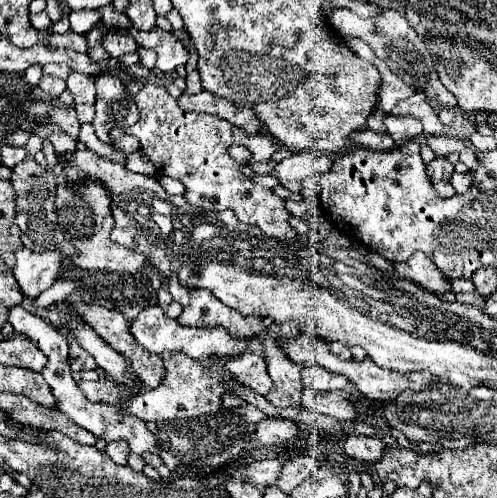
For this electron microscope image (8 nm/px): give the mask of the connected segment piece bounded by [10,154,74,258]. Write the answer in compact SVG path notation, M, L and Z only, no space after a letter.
M26 156L20 164L16 164L12 168L12 178L10 178L14 190L16 190L16 218L14 224L22 230L22 242L28 250L32 252L46 252L46 250L54 250L60 252L64 258L72 258L74 256L74 248L68 240L64 240L58 222L56 222L56 180L52 176L50 170L42 168L34 156Z

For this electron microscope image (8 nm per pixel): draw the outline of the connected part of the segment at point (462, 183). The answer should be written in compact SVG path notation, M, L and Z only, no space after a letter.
M454 172L452 175L452 186L456 188L456 192L466 192L472 186L472 180L474 180L474 176L470 172Z

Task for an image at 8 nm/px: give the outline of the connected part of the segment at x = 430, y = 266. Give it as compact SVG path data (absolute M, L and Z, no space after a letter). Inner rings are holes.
M424 252L412 254L410 260L394 264L394 268L402 278L414 280L424 290L430 290L436 294L444 294L444 292L452 290L452 280L442 270L438 270L438 266ZM442 282L444 282L444 286L442 286Z

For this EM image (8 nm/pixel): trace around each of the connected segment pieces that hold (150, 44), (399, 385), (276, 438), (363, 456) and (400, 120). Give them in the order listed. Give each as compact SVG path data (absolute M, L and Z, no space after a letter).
M152 28L148 32L132 30L132 36L140 46L150 48L158 54L156 66L162 72L174 72L176 66L188 62L188 50L172 32L164 32L160 28Z
M370 358L344 366L340 372L344 376L348 376L348 380L366 398L376 400L376 402L392 402L392 400L396 400L396 396L402 390L412 388L412 382L408 382L406 376L388 374L388 370L376 366L374 360L370 360Z
M266 418L258 424L256 440L264 446L274 446L280 442L288 442L298 434L298 426L292 420L284 418Z
M350 434L344 442L344 452L346 456L350 458L356 458L360 462L366 462L366 464L374 464L382 458L382 452L384 452L386 444L380 440L380 438L370 438L370 436L356 436L356 434Z
M388 114L384 118L384 124L386 124L386 130L388 134L396 140L396 144L400 142L406 142L406 140L412 140L416 138L418 134L422 134L422 124L418 118L414 116L392 116Z

